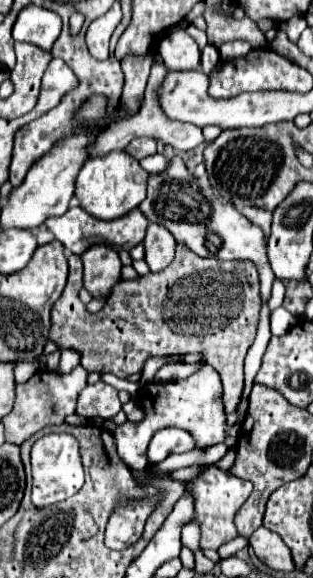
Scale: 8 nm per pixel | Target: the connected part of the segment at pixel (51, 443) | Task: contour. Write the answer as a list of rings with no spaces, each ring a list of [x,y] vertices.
[[[49,433],[33,443],[31,449],[31,465],[33,465],[33,495],[31,501],[37,507],[53,505],[75,495],[83,485],[83,465],[77,439],[69,433]]]

